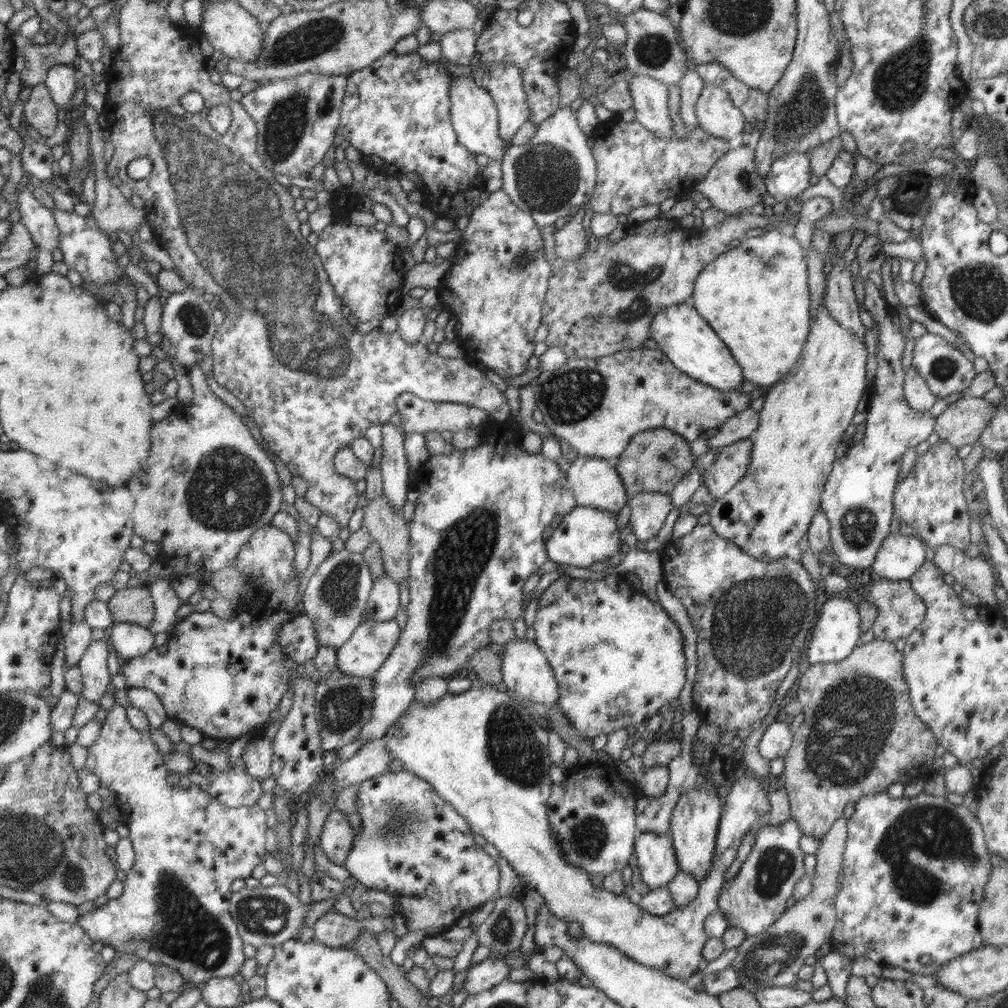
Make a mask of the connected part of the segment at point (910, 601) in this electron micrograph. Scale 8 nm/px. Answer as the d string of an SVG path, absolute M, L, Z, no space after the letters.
M875 577L871 583L862 584L858 588L858 592L853 593L853 595L857 603L863 600L868 604L873 604L878 609L878 616L876 616L874 626L871 629L875 639L892 643L902 638L907 639L926 618L926 606L912 590L909 580L894 581Z

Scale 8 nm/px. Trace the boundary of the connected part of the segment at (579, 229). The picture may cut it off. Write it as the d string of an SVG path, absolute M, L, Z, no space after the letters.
M584 207L581 208L575 217L554 233L555 252L561 259L574 260L584 254L587 247L587 233L582 226L585 211Z

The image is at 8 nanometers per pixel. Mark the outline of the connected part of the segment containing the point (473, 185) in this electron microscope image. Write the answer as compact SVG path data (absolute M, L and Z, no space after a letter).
M394 49L376 59L370 66L348 75L346 94L336 131L334 147L343 140L350 142L362 156L370 158L370 164L382 174L401 175L416 172L421 176L420 187L432 200L430 210L436 216L454 218L455 221L473 211L474 203L485 190L480 165L476 156L459 144L450 117L450 84L454 76L438 62L422 58L417 51L400 54Z

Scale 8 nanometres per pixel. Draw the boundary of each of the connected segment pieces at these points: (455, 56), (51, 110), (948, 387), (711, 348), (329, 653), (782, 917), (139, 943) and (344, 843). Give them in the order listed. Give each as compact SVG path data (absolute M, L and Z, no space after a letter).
M459 28L445 32L439 41L442 56L448 63L470 64L476 54L476 39L473 29Z
M44 83L32 86L30 98L24 104L24 117L29 127L36 128L43 139L54 135L58 122L60 123L57 118L58 110L59 107Z
M926 333L915 338L912 365L924 377L928 388L939 400L952 392L967 392L972 379L977 375L974 371L974 363L968 361L960 348L952 347L950 343L933 333Z
M689 302L673 304L657 312L650 323L649 337L658 344L658 349L672 362L672 365L702 384L707 384L721 391L729 391L740 389L741 383L746 381L740 365L732 357L729 348Z
M320 646L314 657L314 668L318 672L318 690L316 699L316 715L319 724L319 735L321 740L322 750L337 750L341 746L354 742L360 729L370 720L369 710L372 708L372 692L374 692L373 679L358 678L357 676L350 676L344 674L337 667L337 649L333 646Z
M843 816L838 818L827 833L821 838L822 846L815 852L817 862L811 877L812 892L797 899L792 907L786 908L764 932L747 936L738 947L731 967L739 974L737 984L740 988L758 995L761 988L789 986L798 980L797 974L804 960L815 954L831 938L836 926L835 898L839 891L840 871L848 836L847 820Z
M118 702L108 711L106 719L103 721L99 737L92 745L87 747L88 757L84 768L89 768L100 778L101 786L107 789L110 799L117 804L121 811L123 822L128 826L130 836L128 839L132 841L132 847L135 852L134 865L129 871L125 871L126 879L119 885L123 886L123 892L118 898L110 899L106 904L94 908L84 915L78 917L77 923L87 932L87 935L94 941L102 942L104 945L112 946L118 952L118 955L134 954L139 956L141 960L147 960L152 965L165 964L170 968L175 968L188 983L189 986L199 986L205 981L214 978L233 977L240 970L246 957L242 951L245 943L238 934L238 926L229 913L230 899L233 892L230 891L230 885L236 878L251 876L254 868L258 864L262 864L268 855L265 849L265 832L271 823L270 813L258 805L249 807L241 806L230 808L219 803L219 800L212 798L204 786L191 786L188 790L184 790L180 786L171 786L166 781L168 772L163 764L163 753L158 749L156 744L150 739L148 731L139 731L135 729L126 716L126 709Z
M335 809L330 811L320 834L319 846L333 862L343 865L354 846L356 830L348 823L345 813Z

